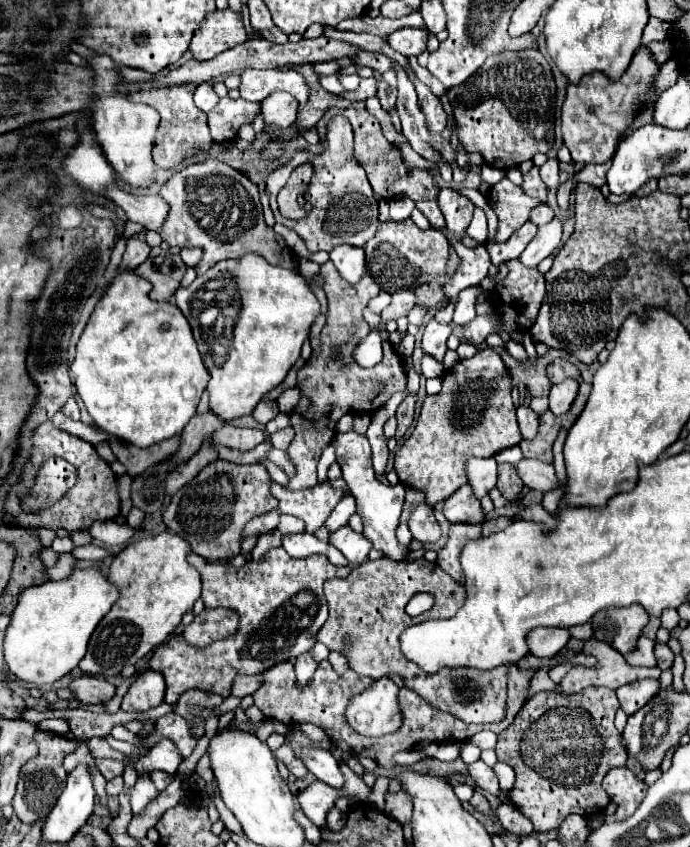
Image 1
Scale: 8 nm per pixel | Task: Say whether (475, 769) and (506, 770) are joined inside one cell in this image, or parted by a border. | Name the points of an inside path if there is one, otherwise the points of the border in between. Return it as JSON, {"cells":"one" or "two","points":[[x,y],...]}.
{"cells":"two","points":[[493,768],[495,775],[497,775],[498,777],[499,785],[501,786],[502,790]]}

